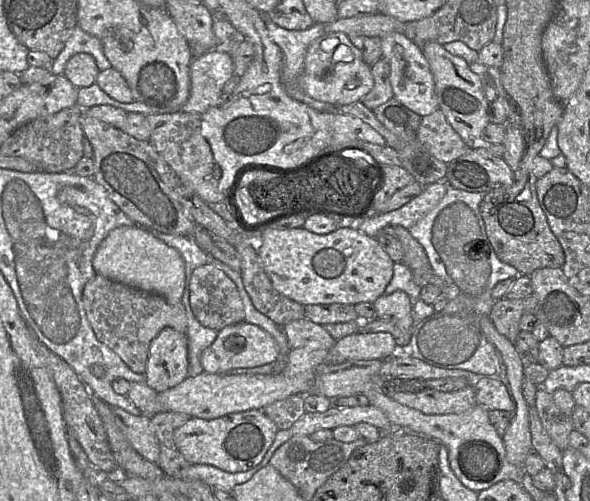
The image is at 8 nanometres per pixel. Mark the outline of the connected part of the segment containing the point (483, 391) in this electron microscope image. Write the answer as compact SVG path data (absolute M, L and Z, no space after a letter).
M485 376L472 384L478 405L488 410L514 411L513 400L505 384L496 376Z

